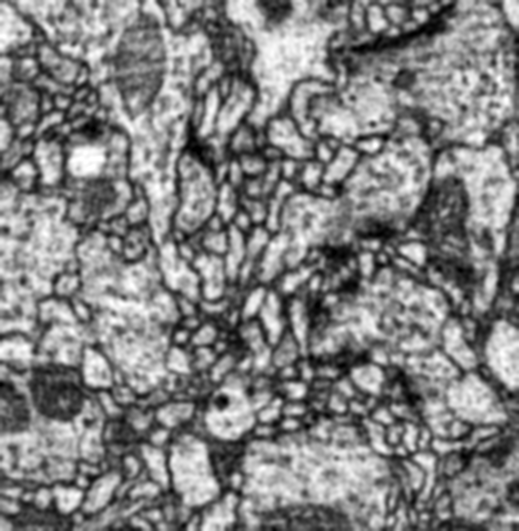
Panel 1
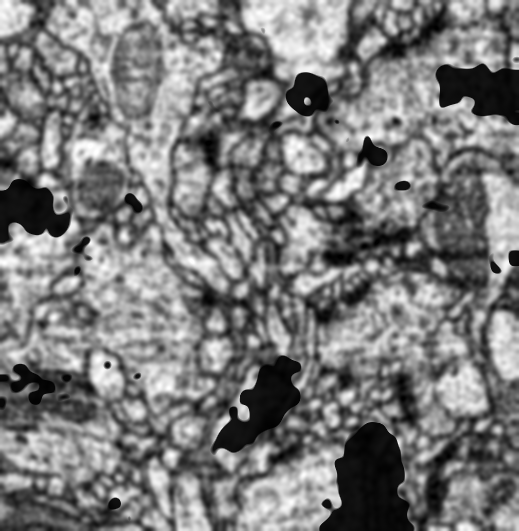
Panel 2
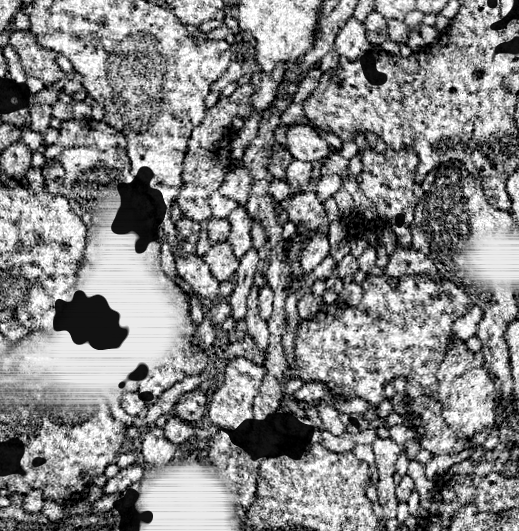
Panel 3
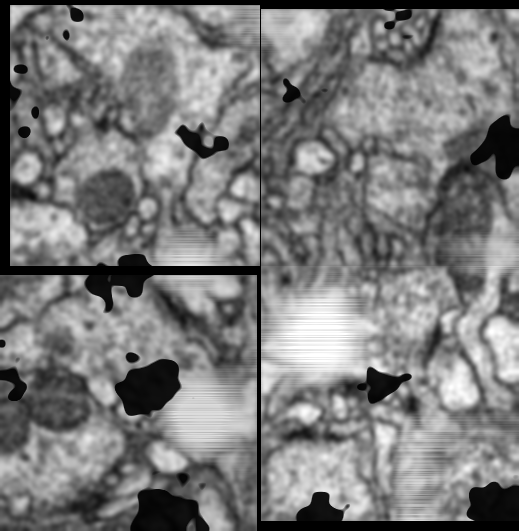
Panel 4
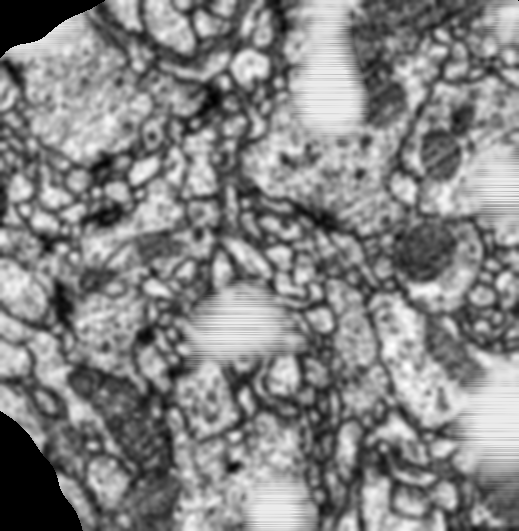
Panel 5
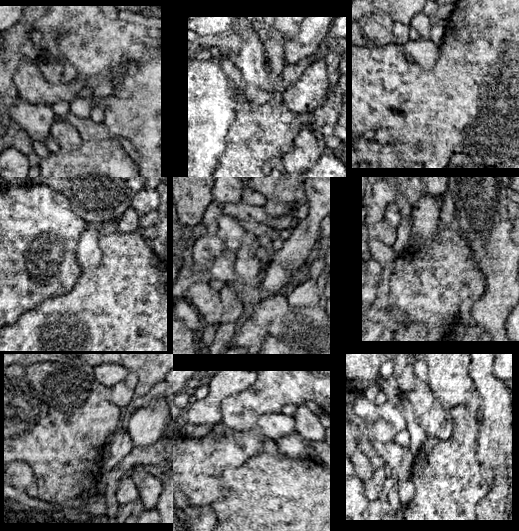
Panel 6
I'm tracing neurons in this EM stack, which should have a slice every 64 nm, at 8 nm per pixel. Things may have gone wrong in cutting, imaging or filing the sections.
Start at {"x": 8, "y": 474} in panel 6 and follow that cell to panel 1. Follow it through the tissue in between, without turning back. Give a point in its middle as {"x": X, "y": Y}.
{"x": 44, "y": 500}

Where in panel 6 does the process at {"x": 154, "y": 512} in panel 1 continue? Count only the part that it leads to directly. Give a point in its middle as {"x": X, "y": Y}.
{"x": 126, "y": 492}

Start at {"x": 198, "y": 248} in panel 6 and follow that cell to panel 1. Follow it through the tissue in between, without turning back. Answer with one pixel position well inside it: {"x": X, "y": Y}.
{"x": 217, "y": 243}

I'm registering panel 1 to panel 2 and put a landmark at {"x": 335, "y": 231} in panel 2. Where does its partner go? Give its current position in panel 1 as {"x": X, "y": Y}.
{"x": 329, "y": 215}

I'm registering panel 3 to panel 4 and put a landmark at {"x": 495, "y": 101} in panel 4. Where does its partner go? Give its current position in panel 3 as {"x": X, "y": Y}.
{"x": 506, "y": 99}

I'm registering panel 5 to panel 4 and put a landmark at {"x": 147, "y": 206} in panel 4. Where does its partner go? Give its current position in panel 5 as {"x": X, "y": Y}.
{"x": 383, "y": 268}

